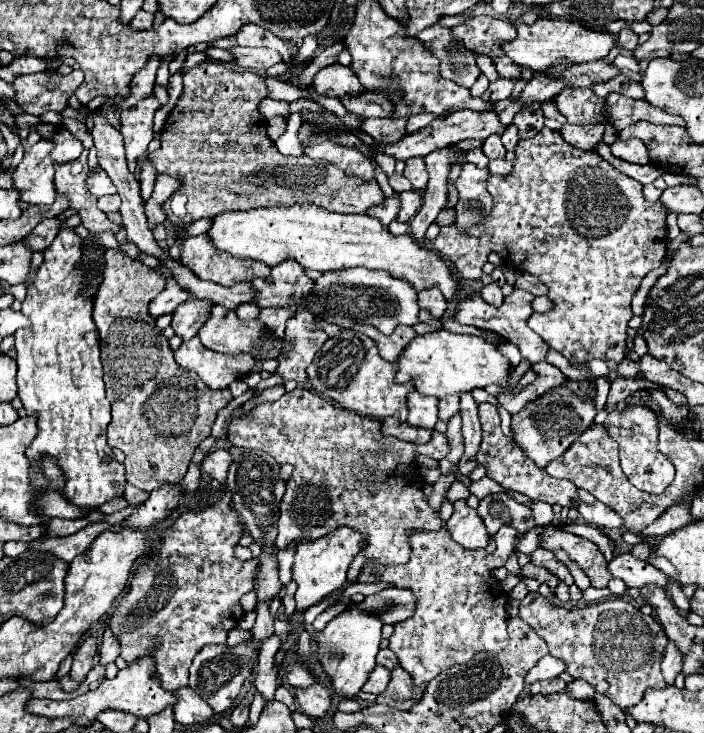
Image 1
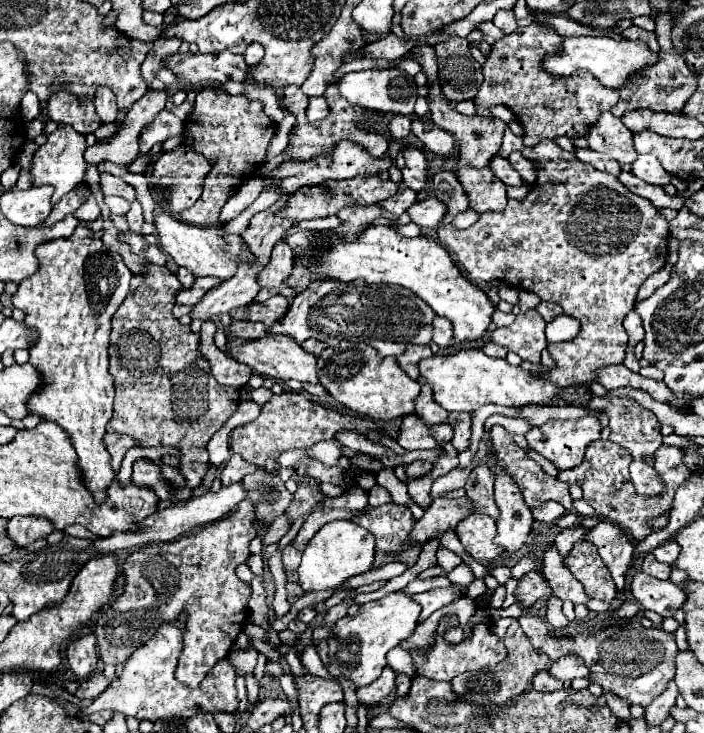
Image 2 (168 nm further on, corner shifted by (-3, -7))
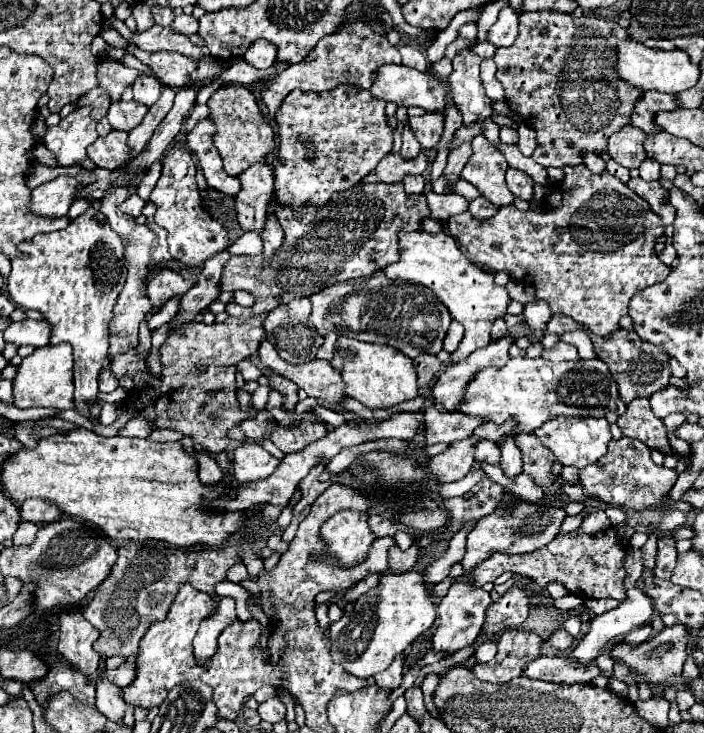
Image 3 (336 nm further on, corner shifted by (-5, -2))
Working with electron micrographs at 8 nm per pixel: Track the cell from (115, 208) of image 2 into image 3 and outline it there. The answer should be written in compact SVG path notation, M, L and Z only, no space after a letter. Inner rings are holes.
M132 194L128 200L124 200L122 204L120 204L120 210L124 212L124 214L130 214L130 216L140 216L140 210L142 210L142 206L144 206L144 200L140 198L140 196L136 196L136 194Z

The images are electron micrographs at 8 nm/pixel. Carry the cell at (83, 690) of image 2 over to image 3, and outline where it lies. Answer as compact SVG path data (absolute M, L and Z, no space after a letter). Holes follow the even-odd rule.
M130 658L128 662L124 662L122 666L118 666L114 670L106 670L106 674L102 674L100 678L106 678L120 688L128 686L134 680L134 658Z

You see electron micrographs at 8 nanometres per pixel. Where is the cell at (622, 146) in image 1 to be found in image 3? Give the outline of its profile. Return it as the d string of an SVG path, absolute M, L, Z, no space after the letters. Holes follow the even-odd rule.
M646 158L640 164L640 178L642 180L660 180L660 164L654 158Z

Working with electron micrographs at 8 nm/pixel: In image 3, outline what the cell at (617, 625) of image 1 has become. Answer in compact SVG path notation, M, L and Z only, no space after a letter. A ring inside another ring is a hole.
M678 622L670 628L664 628L648 642L642 642L636 646L630 646L628 642L618 642L610 650L610 656L614 662L624 662L634 674L638 674L650 686L656 686L656 684L660 686L660 684L672 682L674 678L678 678L682 674L682 666L686 660L686 628L684 628L684 624Z

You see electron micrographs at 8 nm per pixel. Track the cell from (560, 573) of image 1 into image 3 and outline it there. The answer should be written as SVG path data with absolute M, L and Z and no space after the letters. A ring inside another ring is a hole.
M512 586L498 602L492 602L486 612L484 634L496 634L508 626L520 626L528 618L530 596L526 590Z

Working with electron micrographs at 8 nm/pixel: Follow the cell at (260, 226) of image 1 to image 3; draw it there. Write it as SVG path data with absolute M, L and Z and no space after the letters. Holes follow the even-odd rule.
M422 230L400 232L398 246L400 246L400 260L396 264L382 268L382 272L392 280L396 278L410 280L430 288L436 294L436 298L448 308L450 316L464 326L464 338L458 350L452 354L452 362L460 362L474 350L486 346L490 342L492 322L500 316L506 316L506 306L510 302L506 288L494 284L494 274L474 266L446 232L438 234Z

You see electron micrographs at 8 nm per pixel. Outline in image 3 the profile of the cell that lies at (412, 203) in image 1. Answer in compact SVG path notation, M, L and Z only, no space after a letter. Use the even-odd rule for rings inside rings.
M436 192L424 193L428 198L428 210L430 210L430 218L446 222L448 218L462 214L468 210L468 200L462 198L460 194L448 192L448 194L436 194Z

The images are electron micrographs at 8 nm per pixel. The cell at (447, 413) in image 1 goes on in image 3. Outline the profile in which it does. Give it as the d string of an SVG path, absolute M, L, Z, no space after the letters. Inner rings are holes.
M480 440L476 442L476 460L488 462L488 464L500 464L500 448L492 440Z

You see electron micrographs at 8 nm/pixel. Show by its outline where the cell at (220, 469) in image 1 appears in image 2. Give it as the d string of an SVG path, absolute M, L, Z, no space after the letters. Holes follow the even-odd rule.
M232 455L232 459L224 465L224 469L220 473L222 485L232 485L236 481L242 481L246 475L250 475L254 471L258 471L258 465L240 459L240 455Z

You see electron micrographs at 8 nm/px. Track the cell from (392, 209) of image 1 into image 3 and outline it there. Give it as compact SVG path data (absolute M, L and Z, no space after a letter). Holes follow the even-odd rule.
M406 176L402 180L402 184L404 184L406 194L422 194L426 180L424 180L424 176Z

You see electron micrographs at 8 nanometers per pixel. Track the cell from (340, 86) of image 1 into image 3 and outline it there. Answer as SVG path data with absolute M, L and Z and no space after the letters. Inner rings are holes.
M384 64L374 72L374 84L370 88L370 92L374 94L374 98L384 100L384 102L394 102L398 106L420 106L424 110L442 110L446 106L446 88L440 82L440 78L436 78L434 74L424 74L418 72L414 68L408 66L396 66L396 64Z

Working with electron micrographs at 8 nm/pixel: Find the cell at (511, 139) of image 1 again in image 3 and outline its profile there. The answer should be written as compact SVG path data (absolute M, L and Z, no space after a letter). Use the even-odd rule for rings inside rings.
M478 134L471 142L472 156L462 168L462 178L474 184L486 200L494 206L506 206L514 202L514 194L508 190L505 180L506 158L496 150L484 134Z

